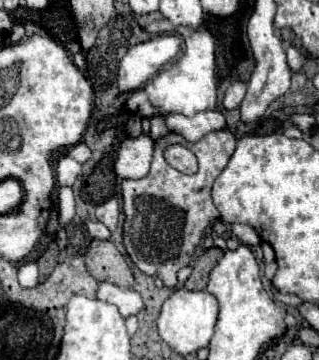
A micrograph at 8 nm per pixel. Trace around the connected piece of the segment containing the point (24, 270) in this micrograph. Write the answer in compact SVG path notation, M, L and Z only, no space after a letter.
M29 262L29 264L23 264L19 268L19 284L23 288L35 288L39 284L39 280L37 280L37 264Z

